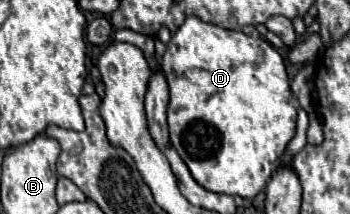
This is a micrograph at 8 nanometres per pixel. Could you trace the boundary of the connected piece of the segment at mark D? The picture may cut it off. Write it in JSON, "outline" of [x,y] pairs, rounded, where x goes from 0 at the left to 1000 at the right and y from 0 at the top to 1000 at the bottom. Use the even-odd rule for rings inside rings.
{"outline":[[[534,79],[534,98],[500,145],[489,192],[477,201],[477,238],[460,276],[460,322],[483,397],[483,500],[477,500],[477,575],[483,575],[483,640],[494,696],[511,715],[511,734],[529,752],[540,780],[551,836],[586,874],[591,893],[609,902],[637,902],[637,911],[683,911],[683,921],[729,921],[746,902],[746,883],[763,864],[774,808],[791,790],[791,752],[809,724],[820,668],[843,631],[843,565],[849,565],[849,500],[843,500],[843,444],[826,407],[826,360],[814,332],[809,266],[769,210],[757,182],[729,182],[717,164],[700,164],[694,145],[654,145],[637,126],[620,126],[609,107],[569,98],[569,79]]]}

